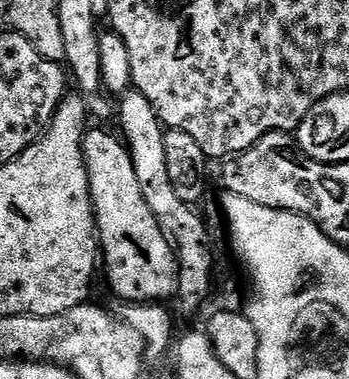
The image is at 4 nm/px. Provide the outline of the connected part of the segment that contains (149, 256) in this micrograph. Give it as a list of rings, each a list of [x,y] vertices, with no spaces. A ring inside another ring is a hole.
[[[91,129],[82,139],[82,163],[86,166],[86,179],[90,189],[90,202],[94,206],[96,233],[100,239],[100,262],[106,265],[106,282],[118,298],[130,304],[150,304],[162,294],[165,282],[173,283],[176,278],[175,257],[170,245],[164,240],[152,212],[139,190],[130,155],[117,137],[102,130]]]

